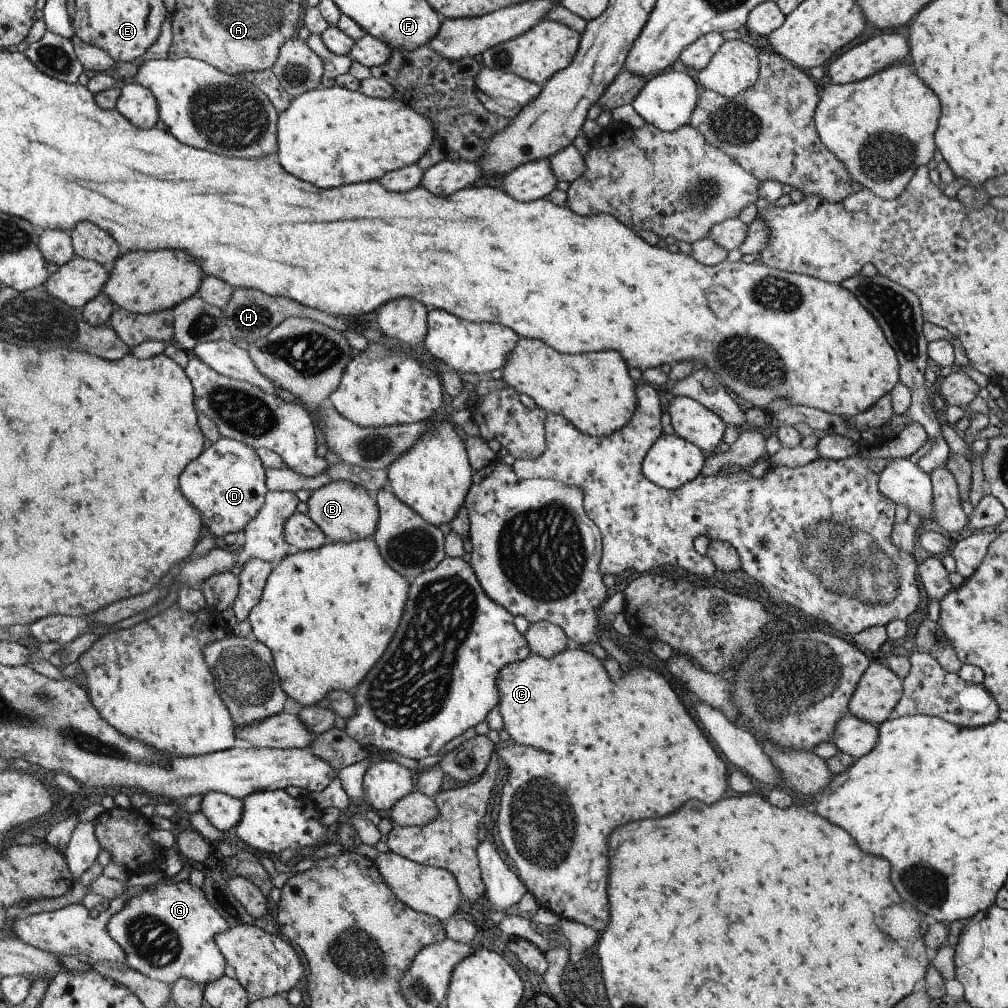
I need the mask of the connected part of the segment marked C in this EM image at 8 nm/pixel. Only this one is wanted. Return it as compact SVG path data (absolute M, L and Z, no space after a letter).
M571 646L558 651L549 659L530 652L530 656L524 660L507 664L498 673L498 710L503 718L504 729L514 742L544 752L569 753L570 746L565 746L562 740L564 738L572 740L578 726L582 726L582 730L584 730L584 732L580 730L578 744L594 744L594 732L590 732L590 730L602 728L602 724L606 724L606 714L608 714L608 704L610 704L610 684L612 684L612 680L604 669L602 660L590 652Z

